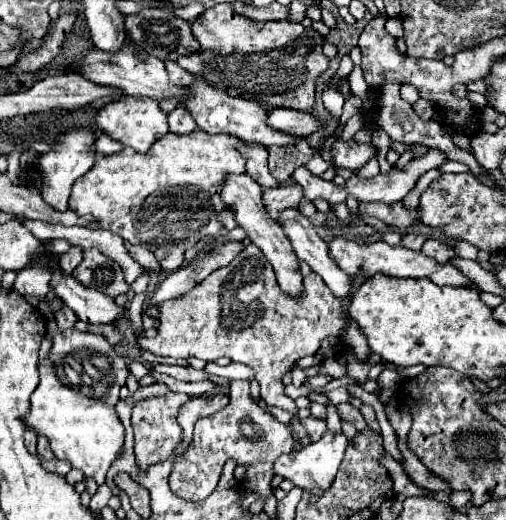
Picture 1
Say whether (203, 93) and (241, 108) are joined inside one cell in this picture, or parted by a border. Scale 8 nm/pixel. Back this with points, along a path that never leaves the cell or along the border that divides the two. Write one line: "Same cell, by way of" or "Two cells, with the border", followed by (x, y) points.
Same cell, by way of (223, 96)

